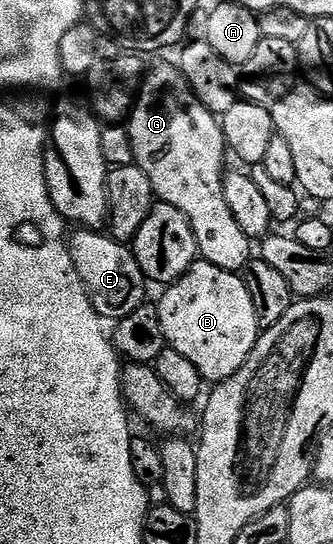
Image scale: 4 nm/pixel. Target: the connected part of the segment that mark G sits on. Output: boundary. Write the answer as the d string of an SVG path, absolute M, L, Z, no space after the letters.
M179 64L156 65L153 69L151 66L145 72L144 80L140 82L140 92L137 93L136 102L127 118L126 128L134 147L135 165L146 171L146 179L150 179L150 187L157 202L178 207L178 211L190 219L199 256L214 263L214 267L222 267L231 273L240 273L245 269L254 257L254 241L245 235L242 227L238 227L234 215L230 215L230 207L226 207L224 132L220 130L217 114L211 113L186 83Z

